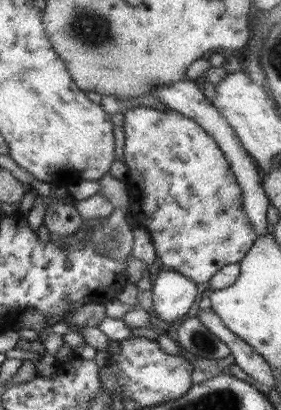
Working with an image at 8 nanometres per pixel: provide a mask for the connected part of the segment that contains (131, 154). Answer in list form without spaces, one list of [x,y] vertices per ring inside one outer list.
[[[125,109],[121,127],[129,215],[151,237],[163,267],[199,284],[221,267],[241,262],[256,236],[246,221],[239,185],[215,141],[189,117],[171,109]]]

